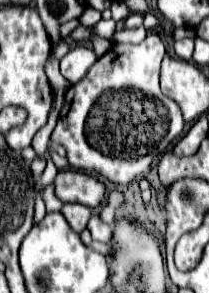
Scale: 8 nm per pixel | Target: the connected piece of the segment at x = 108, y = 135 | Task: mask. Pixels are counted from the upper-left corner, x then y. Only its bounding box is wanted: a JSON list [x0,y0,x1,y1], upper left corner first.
[51,33,185,185]

